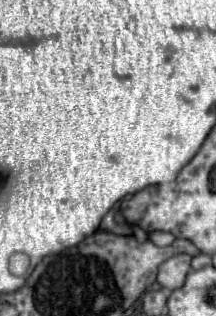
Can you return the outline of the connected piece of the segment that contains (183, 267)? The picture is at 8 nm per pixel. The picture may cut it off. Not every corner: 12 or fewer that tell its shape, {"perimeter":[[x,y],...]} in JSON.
{"perimeter":[[186,253],[164,261],[158,283],[170,291],[182,287],[192,257]]}

